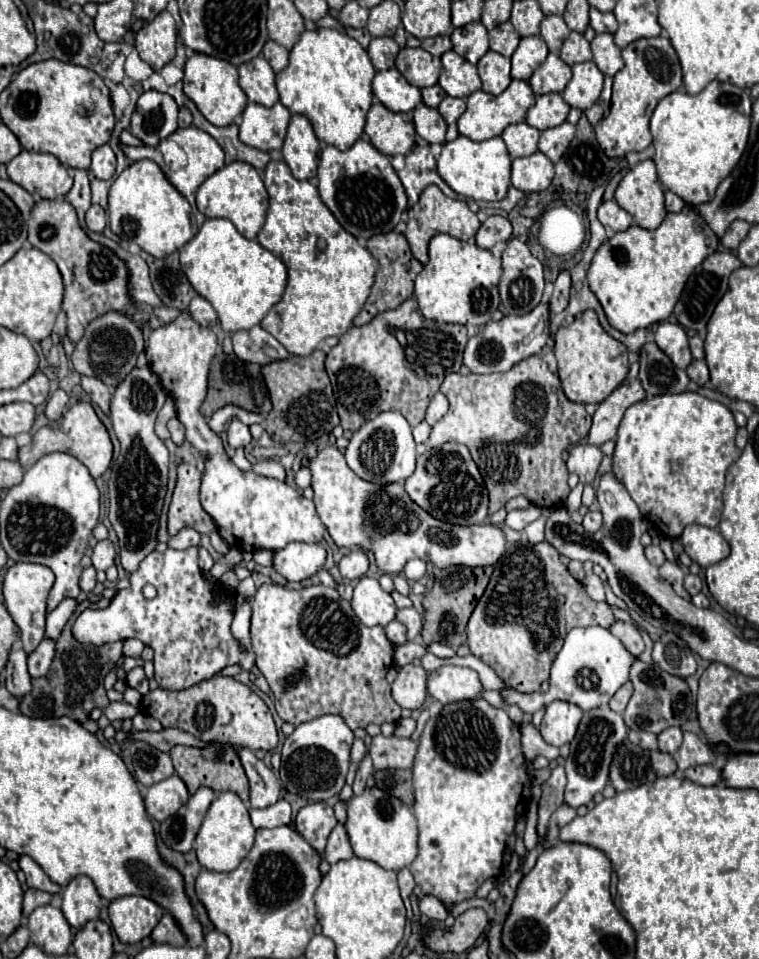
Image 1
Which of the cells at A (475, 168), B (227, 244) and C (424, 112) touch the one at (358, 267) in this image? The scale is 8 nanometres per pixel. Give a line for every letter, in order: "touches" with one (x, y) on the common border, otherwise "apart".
A: apart
B: touches (287, 276)
C: apart

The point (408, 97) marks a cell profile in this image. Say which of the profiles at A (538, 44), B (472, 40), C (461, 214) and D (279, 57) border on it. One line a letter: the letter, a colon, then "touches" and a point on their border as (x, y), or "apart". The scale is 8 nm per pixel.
A: apart
B: apart
C: apart
D: apart

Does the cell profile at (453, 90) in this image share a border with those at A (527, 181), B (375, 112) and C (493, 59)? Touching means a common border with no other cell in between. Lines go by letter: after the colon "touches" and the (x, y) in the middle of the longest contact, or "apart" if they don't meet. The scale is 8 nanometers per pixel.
A: apart
B: apart
C: touches (479, 77)

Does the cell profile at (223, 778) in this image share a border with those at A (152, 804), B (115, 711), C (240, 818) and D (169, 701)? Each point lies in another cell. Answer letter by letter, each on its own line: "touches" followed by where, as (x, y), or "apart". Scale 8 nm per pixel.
A: touches (184, 783)
B: apart
C: touches (237, 794)
D: touches (224, 743)

